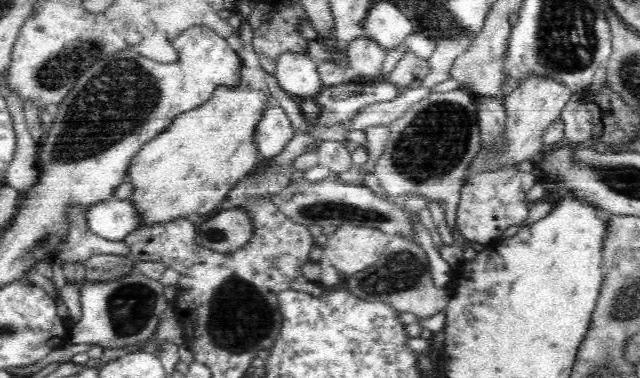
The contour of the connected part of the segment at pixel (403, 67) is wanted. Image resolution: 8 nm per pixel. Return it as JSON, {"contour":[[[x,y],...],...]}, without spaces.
{"contour":[[[406,48],[402,58],[395,64],[395,68],[389,73],[386,80],[394,84],[398,93],[402,95],[414,80],[422,80],[428,72],[431,72],[428,59],[417,56]]]}

